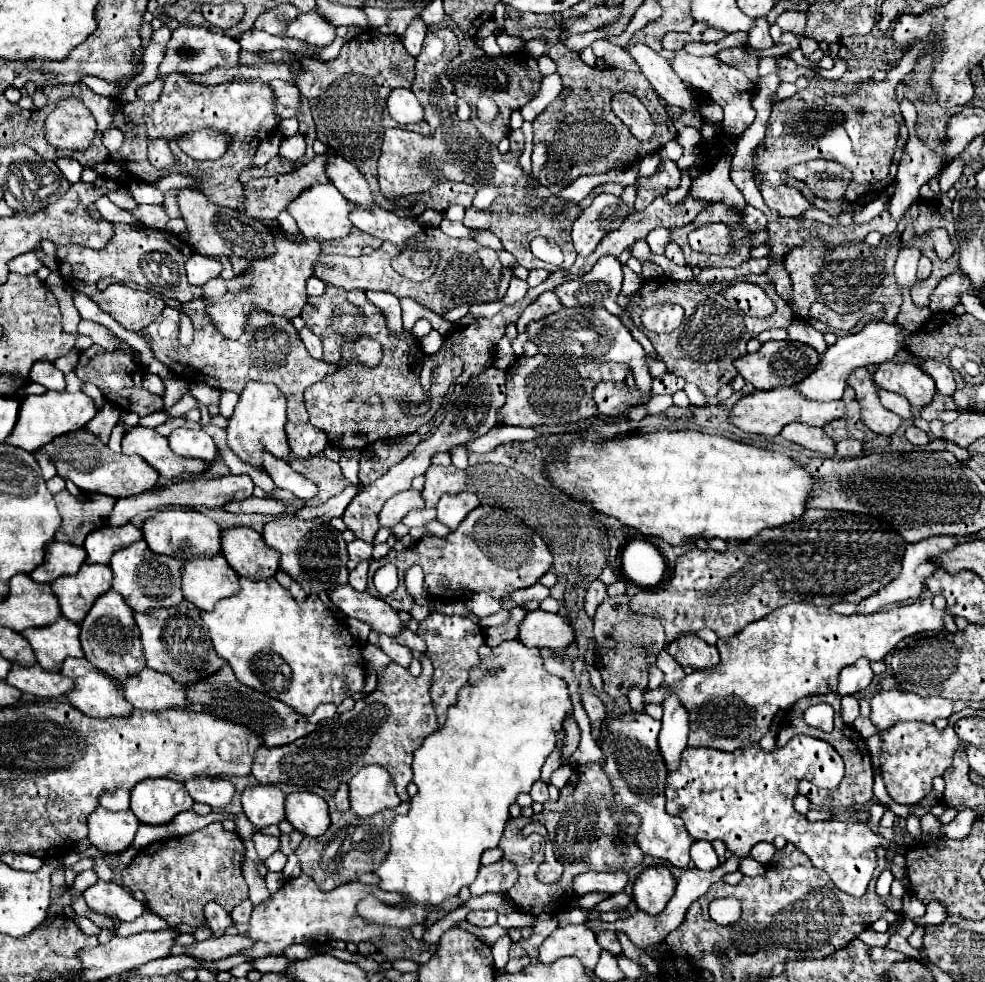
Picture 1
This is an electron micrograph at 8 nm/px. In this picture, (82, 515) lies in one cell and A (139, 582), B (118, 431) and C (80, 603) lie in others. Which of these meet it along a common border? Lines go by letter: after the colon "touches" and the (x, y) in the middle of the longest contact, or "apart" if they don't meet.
A: apart
B: apart
C: apart

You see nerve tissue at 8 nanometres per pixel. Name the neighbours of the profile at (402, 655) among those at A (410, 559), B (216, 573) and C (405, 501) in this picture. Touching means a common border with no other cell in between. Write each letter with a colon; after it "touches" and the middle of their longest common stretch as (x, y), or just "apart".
A: apart
B: apart
C: apart

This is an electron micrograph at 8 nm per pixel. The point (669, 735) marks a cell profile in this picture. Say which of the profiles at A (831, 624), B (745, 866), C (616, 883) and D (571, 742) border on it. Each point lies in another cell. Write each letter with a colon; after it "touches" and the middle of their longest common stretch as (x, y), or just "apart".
A: touches (684, 710)
B: apart
C: apart
D: apart

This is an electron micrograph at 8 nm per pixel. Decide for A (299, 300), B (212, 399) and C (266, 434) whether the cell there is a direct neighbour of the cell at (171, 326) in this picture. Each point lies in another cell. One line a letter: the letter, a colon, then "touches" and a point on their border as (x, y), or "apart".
A: touches (246, 320)
B: touches (206, 384)
C: touches (276, 386)

